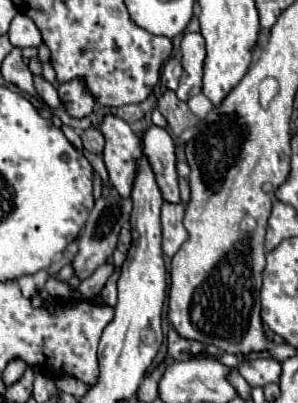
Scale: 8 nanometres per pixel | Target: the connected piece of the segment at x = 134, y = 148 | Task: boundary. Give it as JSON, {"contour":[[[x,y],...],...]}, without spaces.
{"contour":[[[111,114],[103,118],[99,130],[105,136],[103,158],[109,170],[109,180],[121,198],[129,198],[137,176],[137,162],[143,156],[141,138],[133,134],[127,122]]]}

